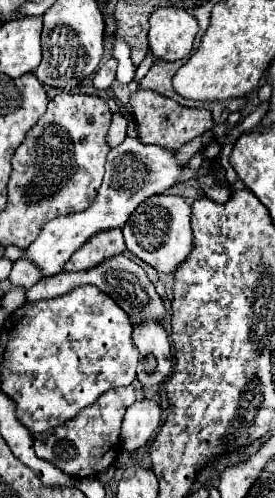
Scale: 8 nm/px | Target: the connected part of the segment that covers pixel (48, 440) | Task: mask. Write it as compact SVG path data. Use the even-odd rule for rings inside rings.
M128 385L126 389L110 389L102 393L102 397L94 405L90 405L90 409L82 409L78 417L72 417L70 421L46 431L44 435L34 437L36 455L54 461L54 465L58 465L64 473L70 473L78 479L106 471L120 453L120 423L124 411L134 401L136 397L132 385Z

